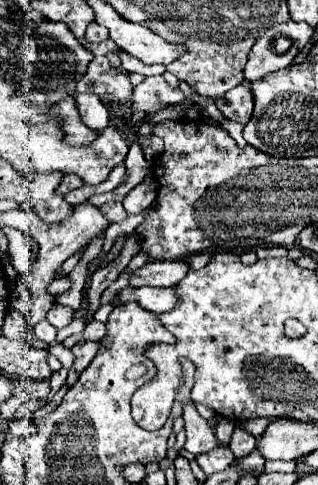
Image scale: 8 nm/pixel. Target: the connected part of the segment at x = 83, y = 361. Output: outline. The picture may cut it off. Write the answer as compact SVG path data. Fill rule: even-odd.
M79 342L77 346L73 346L71 352L75 354L75 362L73 362L71 370L83 372L89 366L89 362L95 358L97 350L99 350L99 342Z

